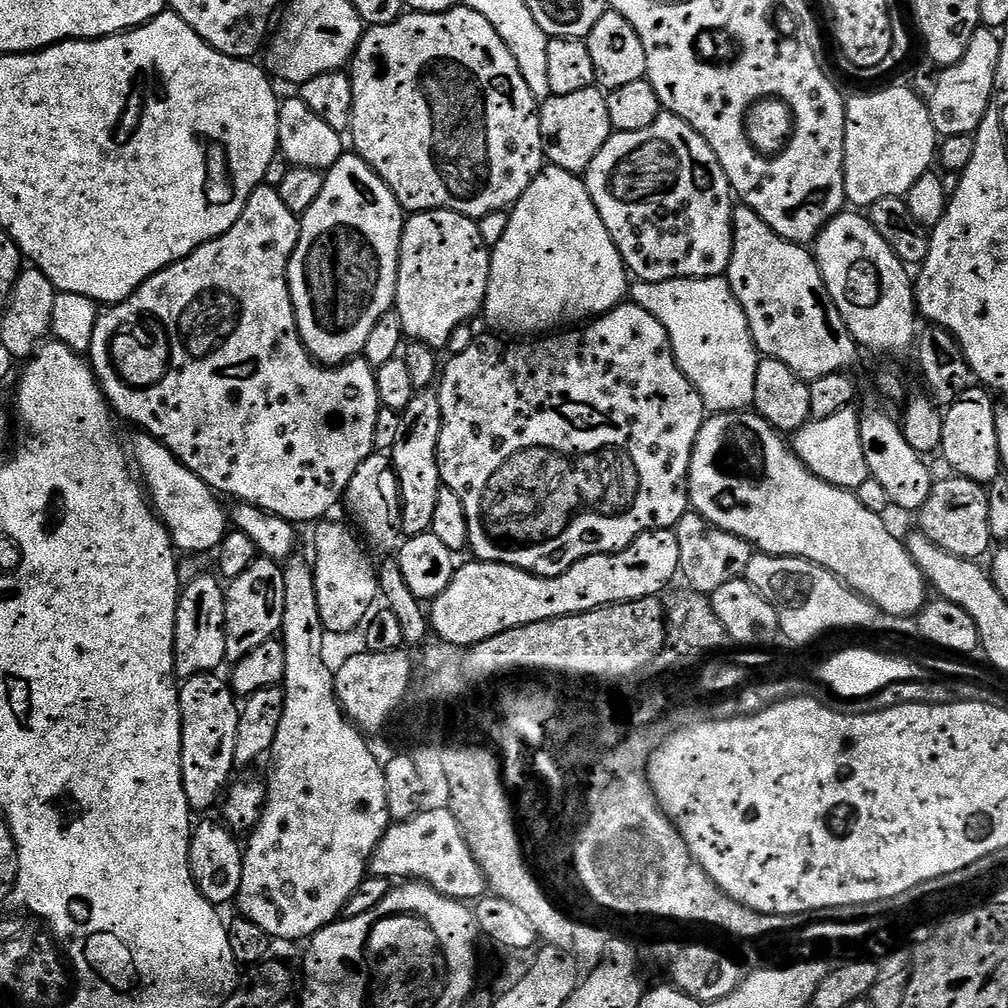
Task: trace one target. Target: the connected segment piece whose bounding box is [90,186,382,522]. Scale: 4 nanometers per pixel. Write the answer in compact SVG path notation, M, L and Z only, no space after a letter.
M261 186L250 194L244 212L230 226L226 234L203 244L196 251L177 260L169 268L154 274L139 290L122 304L111 305L101 311L94 326L90 349L90 367L111 407L128 420L144 427L147 435L166 445L173 456L196 476L201 476L217 493L225 497L237 496L237 501L254 504L280 516L284 520L316 520L324 516L348 491L348 484L361 471L363 462L376 448L376 423L381 410L376 385L376 369L363 358L352 358L339 366L325 366L317 362L302 342L294 314L294 302L288 285L288 264L300 237L300 220L297 213L282 202L279 188Z

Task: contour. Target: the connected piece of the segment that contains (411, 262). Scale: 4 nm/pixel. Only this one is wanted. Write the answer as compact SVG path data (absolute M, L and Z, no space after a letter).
M445 208L418 212L405 219L394 305L405 337L440 350L459 324L466 323L471 316L481 315L492 258L489 249L484 249L480 227L469 216Z

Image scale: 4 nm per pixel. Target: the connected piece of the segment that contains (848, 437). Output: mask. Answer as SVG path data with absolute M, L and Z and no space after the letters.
M852 408L842 410L830 418L809 419L807 424L796 429L791 437L790 447L811 472L836 488L855 490L862 486L862 482L870 479L866 454L862 454L860 417Z

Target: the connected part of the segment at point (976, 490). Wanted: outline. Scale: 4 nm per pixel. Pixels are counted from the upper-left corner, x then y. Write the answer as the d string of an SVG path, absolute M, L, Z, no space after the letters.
M954 475L946 481L933 483L932 493L918 513L919 531L942 550L964 560L980 560L989 553L993 539L988 526L988 491L964 476Z

